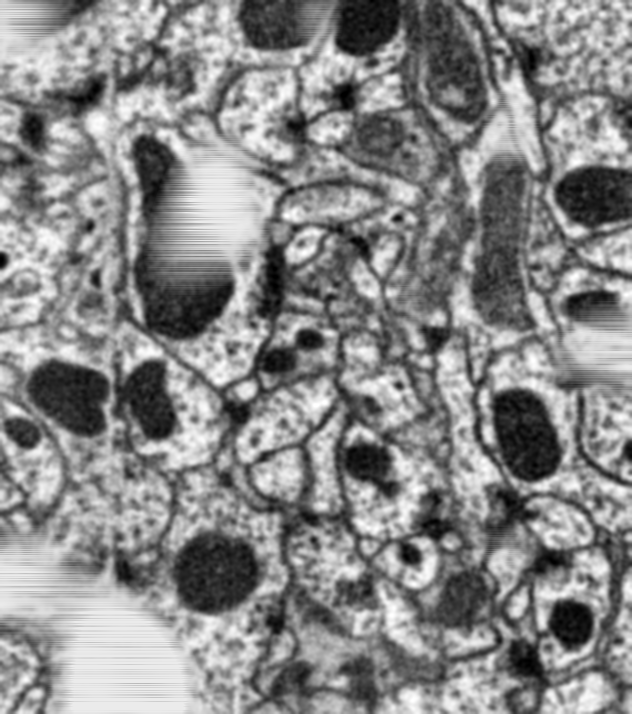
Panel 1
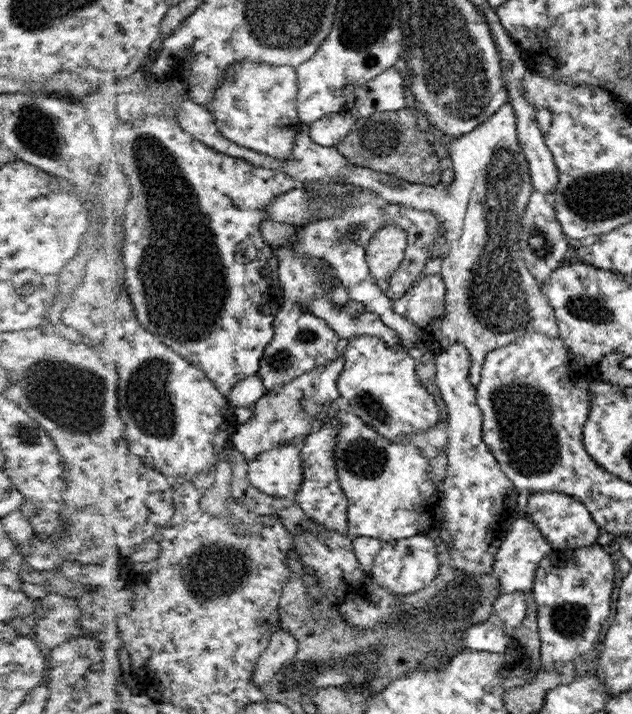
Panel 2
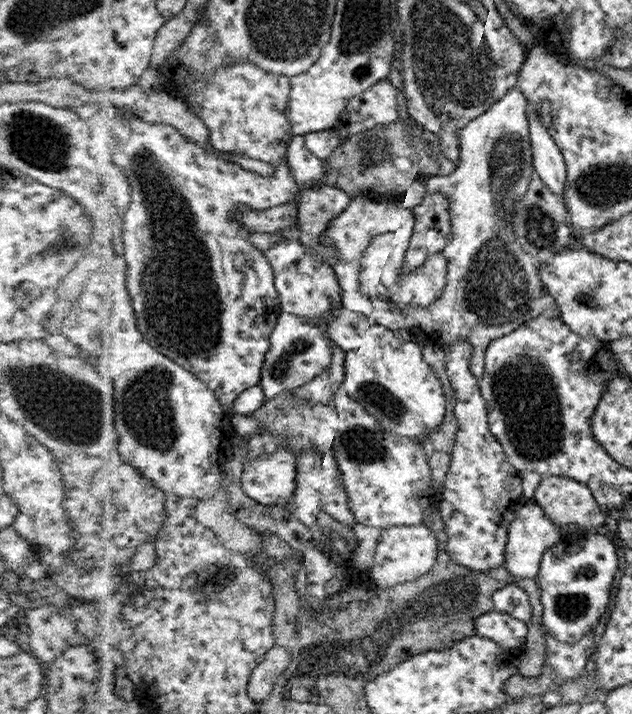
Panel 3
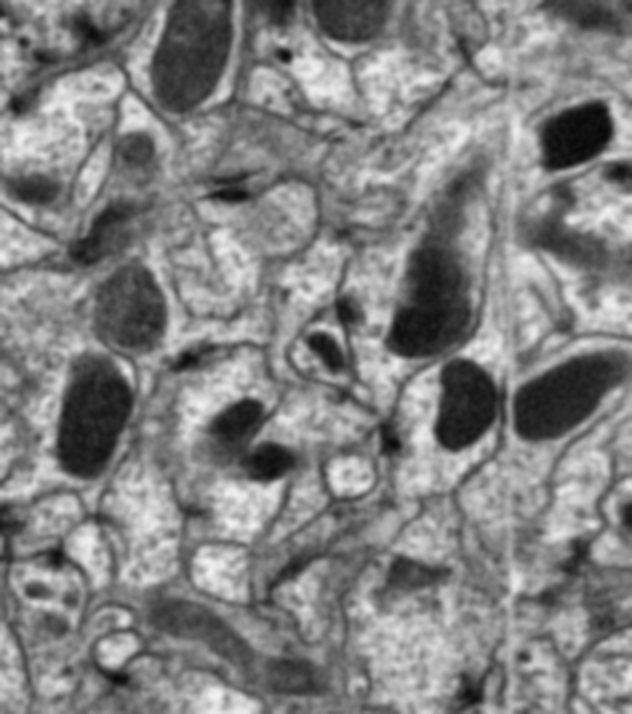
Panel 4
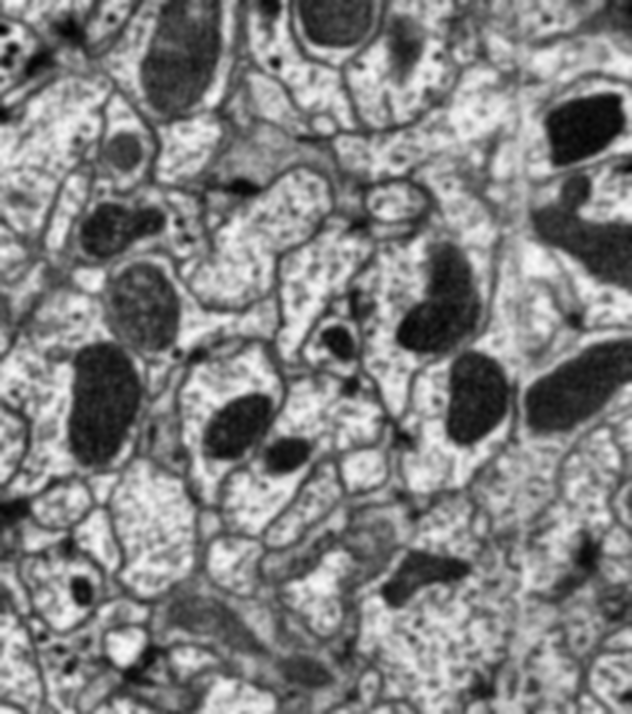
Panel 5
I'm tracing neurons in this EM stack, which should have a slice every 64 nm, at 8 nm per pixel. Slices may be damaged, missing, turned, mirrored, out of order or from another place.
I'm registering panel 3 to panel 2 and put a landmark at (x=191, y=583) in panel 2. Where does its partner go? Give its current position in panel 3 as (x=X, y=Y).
(x=188, y=594)

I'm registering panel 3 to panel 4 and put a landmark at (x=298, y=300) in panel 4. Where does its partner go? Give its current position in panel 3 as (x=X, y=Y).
(x=318, y=305)

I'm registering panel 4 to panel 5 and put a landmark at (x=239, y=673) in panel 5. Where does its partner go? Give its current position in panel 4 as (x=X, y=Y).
(x=227, y=679)

